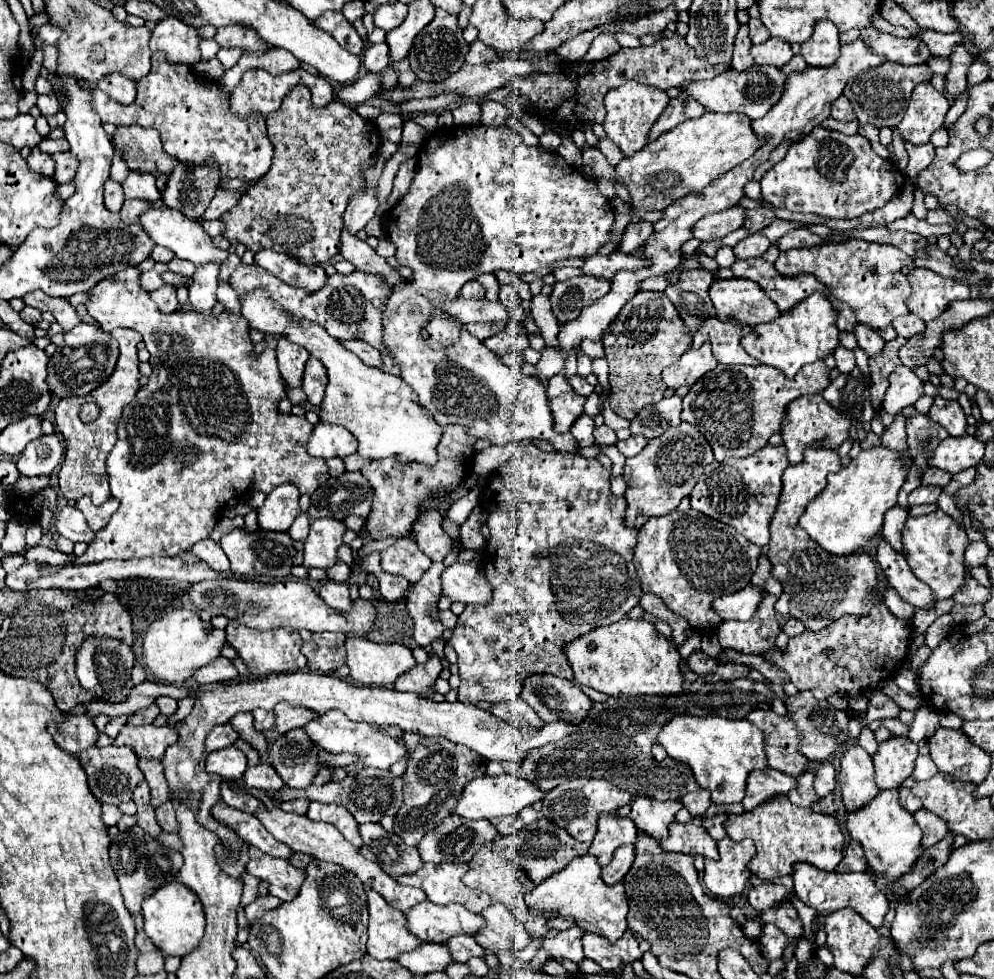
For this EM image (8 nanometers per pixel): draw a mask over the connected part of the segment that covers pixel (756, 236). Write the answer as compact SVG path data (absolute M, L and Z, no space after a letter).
M752 233L740 243L734 245L734 255L738 259L750 259L750 257L760 257L766 249L770 247L770 241L762 233Z

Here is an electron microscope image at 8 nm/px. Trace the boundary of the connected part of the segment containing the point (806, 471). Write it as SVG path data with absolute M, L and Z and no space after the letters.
M808 447L804 461L790 465L782 475L782 495L776 513L770 521L770 549L768 559L772 563L772 575L780 581L784 593L790 595L790 617L808 619L828 619L836 621L844 615L868 615L868 611L882 599L878 591L878 569L874 559L856 551L852 555L830 555L816 541L810 541L808 533L798 527L800 511L826 487L828 473L840 471L840 457L836 451Z

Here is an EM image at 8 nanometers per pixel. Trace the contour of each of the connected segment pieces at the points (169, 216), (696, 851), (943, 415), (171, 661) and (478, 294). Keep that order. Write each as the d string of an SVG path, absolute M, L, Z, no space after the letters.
M150 209L144 215L140 215L140 223L142 227L148 231L148 235L154 239L156 245L168 247L172 249L180 259L188 259L194 265L206 265L206 263L218 263L222 265L228 257L228 251L218 249L212 239L206 235L206 231L202 229L200 223L190 221L188 217L180 215L180 211L172 211L172 209Z
M696 817L690 823L672 823L672 835L660 843L664 851L676 851L684 855L700 855L708 859L718 859L716 841L702 827L702 819Z
M936 397L928 417L932 421L936 421L938 425L942 425L950 433L950 437L966 435L966 415L964 415L962 407L958 405L958 401L948 401L948 399Z
M180 609L172 615L156 619L144 635L144 663L148 673L162 683L184 683L200 667L208 665L220 655L226 643L226 631L202 621L194 611Z
M468 281L460 291L460 295L466 299L484 299L484 293L486 289L478 281Z

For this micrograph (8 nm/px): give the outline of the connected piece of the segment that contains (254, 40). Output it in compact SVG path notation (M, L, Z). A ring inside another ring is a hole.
M222 27L214 37L222 47L242 47L248 53L268 51L268 45L246 27Z

